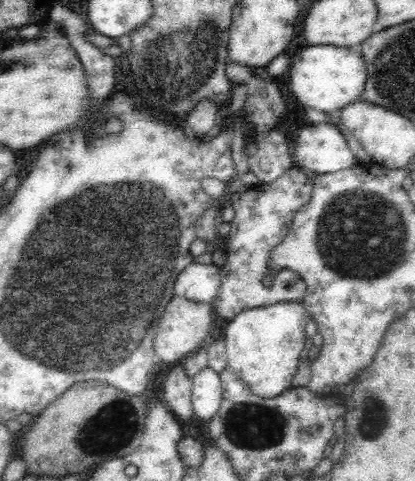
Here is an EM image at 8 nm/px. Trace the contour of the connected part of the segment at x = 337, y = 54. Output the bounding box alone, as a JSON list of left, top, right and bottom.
[288,44,368,112]

